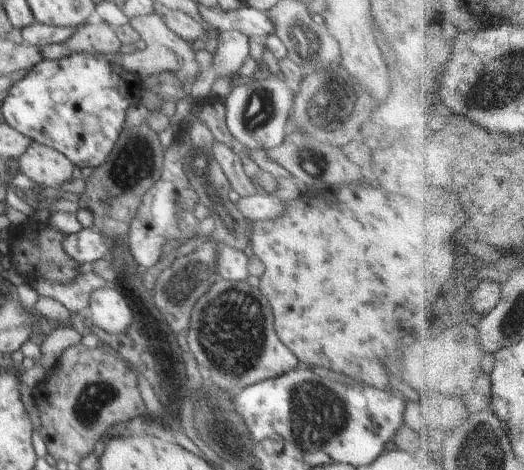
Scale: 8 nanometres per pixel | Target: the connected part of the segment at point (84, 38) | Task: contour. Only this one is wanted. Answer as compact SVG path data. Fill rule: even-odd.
M102 20L97 24L83 23L78 30L64 42L71 53L90 52L90 54L116 54L120 50L120 40L115 27Z

